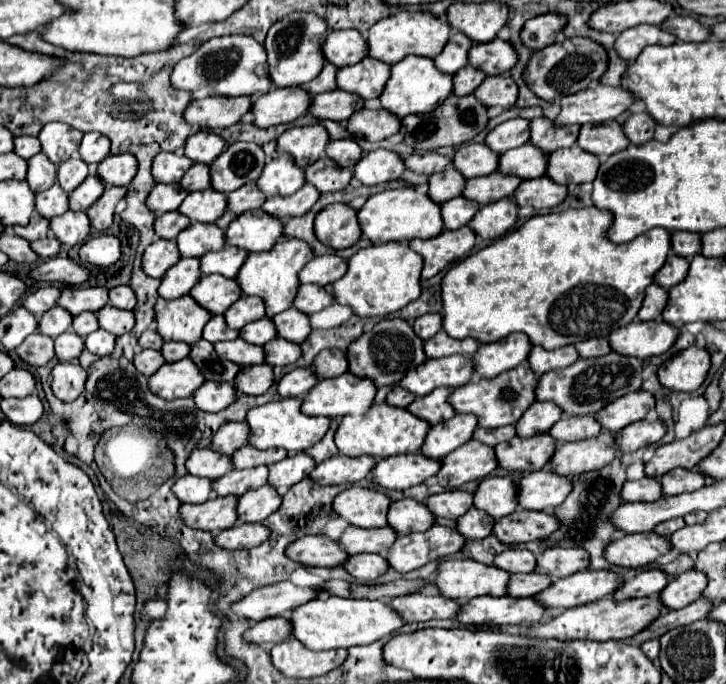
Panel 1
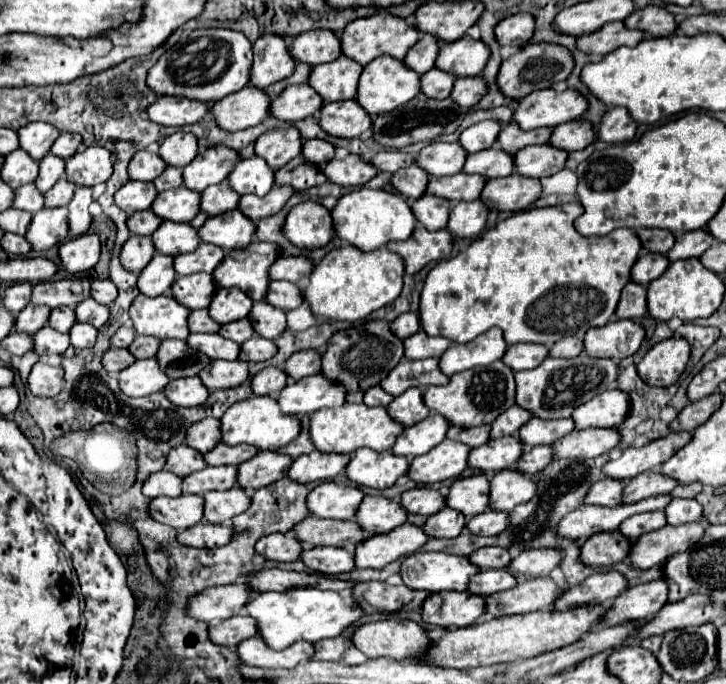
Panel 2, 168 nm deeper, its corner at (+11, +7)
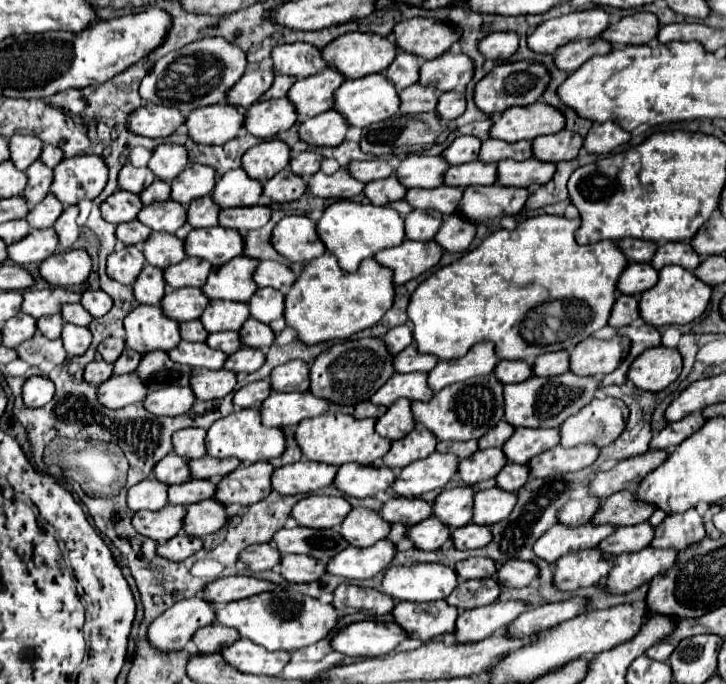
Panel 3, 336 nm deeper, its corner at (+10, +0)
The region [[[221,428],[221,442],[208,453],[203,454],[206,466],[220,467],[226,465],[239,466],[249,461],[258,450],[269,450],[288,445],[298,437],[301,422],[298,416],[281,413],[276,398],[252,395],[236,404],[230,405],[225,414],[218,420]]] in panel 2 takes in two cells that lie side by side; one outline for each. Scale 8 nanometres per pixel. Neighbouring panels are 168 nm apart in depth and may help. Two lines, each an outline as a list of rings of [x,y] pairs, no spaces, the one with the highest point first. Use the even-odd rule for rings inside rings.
[[[252,395],[236,404],[230,405],[225,414],[218,420],[221,428],[221,442],[229,446],[246,443],[257,450],[269,450],[288,445],[298,437],[301,422],[298,416],[281,413],[276,398]]]
[[[219,442],[214,449],[210,449],[208,453],[203,454],[206,466],[220,467],[226,465],[239,466],[245,461],[249,461],[254,457],[258,450],[254,446],[246,443],[240,443],[229,446]]]

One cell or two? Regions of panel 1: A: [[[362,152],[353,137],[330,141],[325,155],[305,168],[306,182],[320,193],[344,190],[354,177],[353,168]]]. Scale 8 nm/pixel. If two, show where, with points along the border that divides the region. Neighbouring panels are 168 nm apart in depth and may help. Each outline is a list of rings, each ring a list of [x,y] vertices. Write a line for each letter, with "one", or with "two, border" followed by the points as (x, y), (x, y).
A: two, border (325, 155), (331, 157), (339, 165), (352, 169)

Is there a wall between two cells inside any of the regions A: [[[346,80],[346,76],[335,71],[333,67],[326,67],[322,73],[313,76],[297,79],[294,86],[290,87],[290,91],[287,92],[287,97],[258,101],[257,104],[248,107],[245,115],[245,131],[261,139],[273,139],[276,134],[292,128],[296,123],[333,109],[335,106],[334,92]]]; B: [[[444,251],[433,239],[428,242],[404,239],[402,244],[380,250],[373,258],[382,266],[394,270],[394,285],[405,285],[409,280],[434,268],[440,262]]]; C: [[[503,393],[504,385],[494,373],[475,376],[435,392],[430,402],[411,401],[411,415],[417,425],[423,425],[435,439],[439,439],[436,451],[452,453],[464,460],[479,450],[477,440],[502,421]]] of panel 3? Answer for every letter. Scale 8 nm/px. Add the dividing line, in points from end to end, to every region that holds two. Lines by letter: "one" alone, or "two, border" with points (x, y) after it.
A: two, border (286, 98), (294, 106), (294, 111), (299, 121)
B: one
C: two, border (439, 440), (464, 441), (473, 438), (476, 441)

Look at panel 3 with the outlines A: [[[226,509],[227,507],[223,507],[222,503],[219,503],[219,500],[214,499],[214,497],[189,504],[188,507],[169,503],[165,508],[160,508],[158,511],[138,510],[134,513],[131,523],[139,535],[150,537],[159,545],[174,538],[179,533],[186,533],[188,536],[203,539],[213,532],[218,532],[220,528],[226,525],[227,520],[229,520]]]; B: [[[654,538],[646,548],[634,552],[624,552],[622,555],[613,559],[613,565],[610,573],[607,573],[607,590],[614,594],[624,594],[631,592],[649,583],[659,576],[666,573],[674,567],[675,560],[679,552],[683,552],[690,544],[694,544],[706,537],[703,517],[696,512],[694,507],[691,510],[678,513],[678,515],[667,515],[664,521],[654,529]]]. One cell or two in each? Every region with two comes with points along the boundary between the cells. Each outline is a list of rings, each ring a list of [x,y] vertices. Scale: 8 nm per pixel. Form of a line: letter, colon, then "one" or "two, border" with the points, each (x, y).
A: two, border (187, 507), (182, 518), (183, 532)
B: two, border (649, 545), (672, 547), (678, 552)

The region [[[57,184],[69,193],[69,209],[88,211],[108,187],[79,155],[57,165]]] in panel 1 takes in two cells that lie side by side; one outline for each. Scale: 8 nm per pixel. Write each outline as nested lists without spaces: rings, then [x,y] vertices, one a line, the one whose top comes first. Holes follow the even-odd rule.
[[[77,154],[57,165],[57,184],[67,193],[71,193],[84,182],[90,172],[89,164],[81,160]]]
[[[93,171],[75,190],[69,193],[69,209],[74,211],[88,211],[92,204],[99,200],[108,187]]]

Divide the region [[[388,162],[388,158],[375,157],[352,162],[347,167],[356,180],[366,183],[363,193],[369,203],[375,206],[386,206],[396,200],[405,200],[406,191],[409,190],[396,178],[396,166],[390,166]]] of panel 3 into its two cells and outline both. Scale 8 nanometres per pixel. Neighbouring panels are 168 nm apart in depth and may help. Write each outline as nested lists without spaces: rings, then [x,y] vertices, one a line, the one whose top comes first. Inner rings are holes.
[[[375,157],[366,161],[355,161],[347,167],[356,180],[368,184],[395,175],[396,166],[388,164],[388,158]]]
[[[395,175],[388,176],[383,180],[368,182],[363,193],[369,203],[375,206],[386,206],[396,200],[405,200],[406,191],[409,190],[404,184],[399,183]]]

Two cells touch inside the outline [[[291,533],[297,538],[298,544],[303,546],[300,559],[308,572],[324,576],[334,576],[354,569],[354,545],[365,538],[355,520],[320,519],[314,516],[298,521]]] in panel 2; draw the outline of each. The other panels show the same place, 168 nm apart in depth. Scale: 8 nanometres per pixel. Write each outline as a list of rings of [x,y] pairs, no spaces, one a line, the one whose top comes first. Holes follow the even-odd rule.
[[[314,516],[298,521],[291,533],[297,538],[298,544],[310,548],[330,546],[353,549],[365,538],[355,520],[320,519]]]
[[[303,547],[300,559],[308,572],[324,576],[334,576],[354,569],[353,549],[346,547]]]

